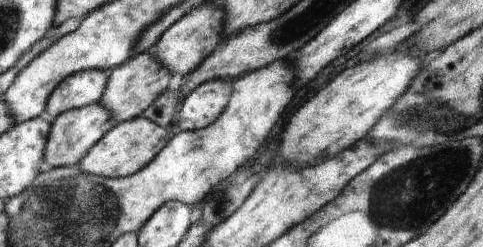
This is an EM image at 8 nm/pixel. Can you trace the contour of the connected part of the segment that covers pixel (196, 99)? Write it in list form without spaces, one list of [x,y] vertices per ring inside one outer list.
[[[215,79],[210,82],[204,82],[202,86],[198,86],[188,98],[180,101],[178,107],[178,125],[181,131],[196,131],[206,126],[210,126],[212,122],[219,119],[219,115],[227,109],[227,105],[231,101],[232,81]]]

